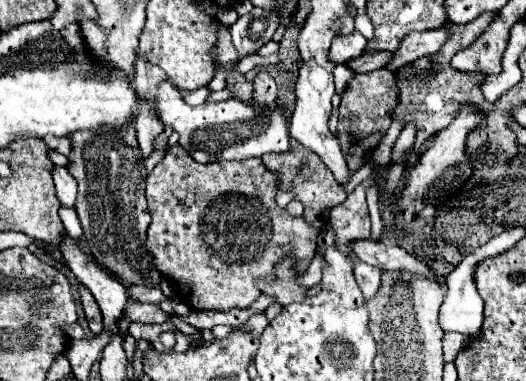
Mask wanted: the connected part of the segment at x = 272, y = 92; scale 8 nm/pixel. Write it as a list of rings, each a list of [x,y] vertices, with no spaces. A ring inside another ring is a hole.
[[[260,69],[260,73],[254,77],[254,101],[260,107],[270,107],[278,99],[278,87],[274,77],[266,71]]]

